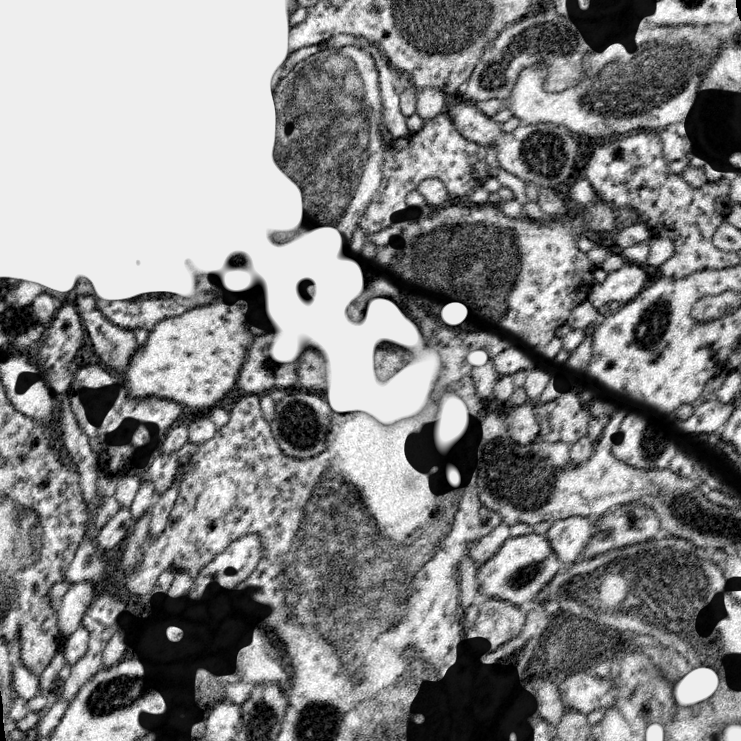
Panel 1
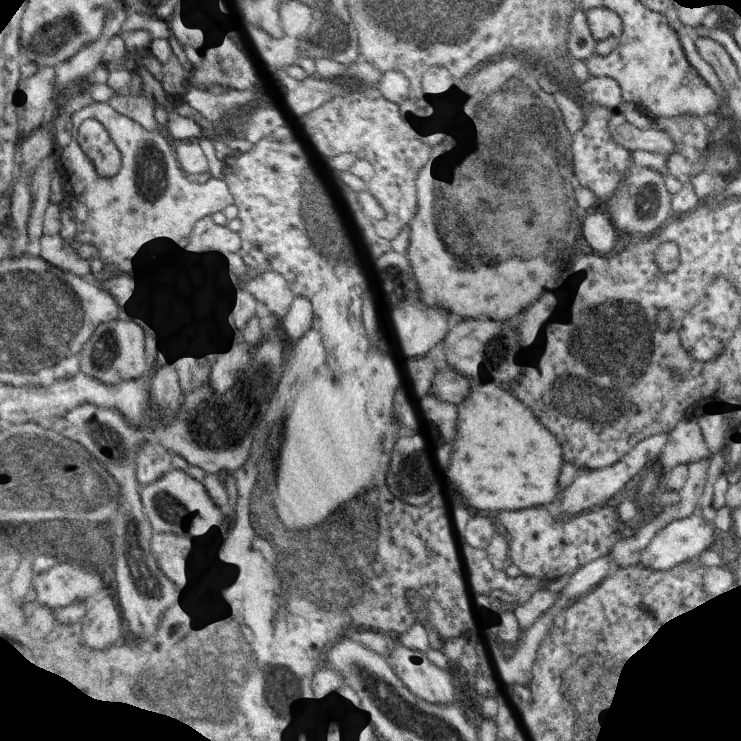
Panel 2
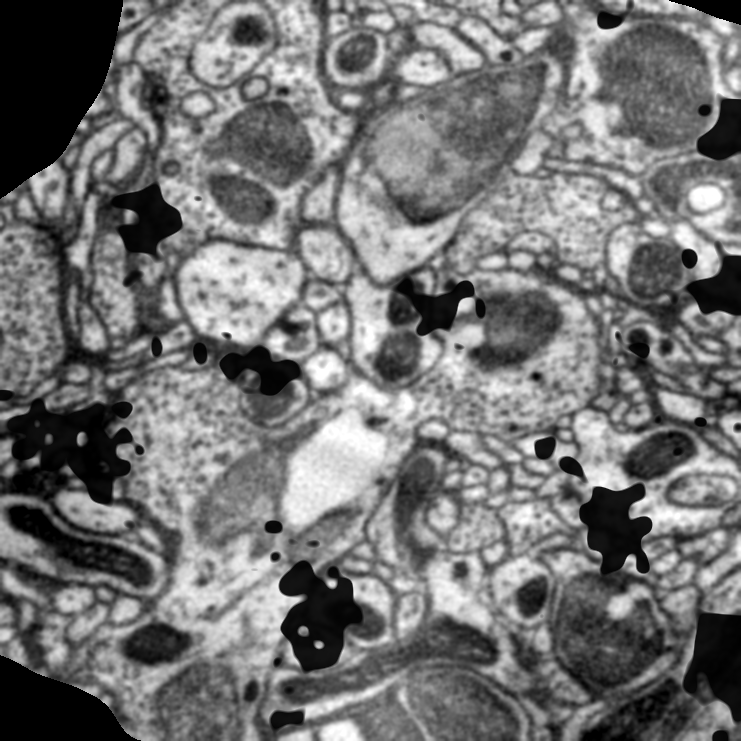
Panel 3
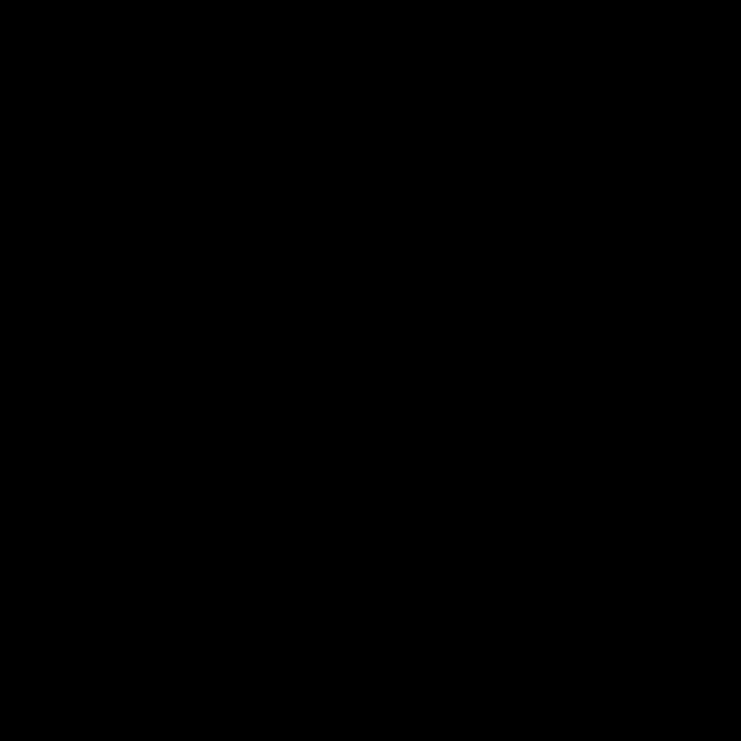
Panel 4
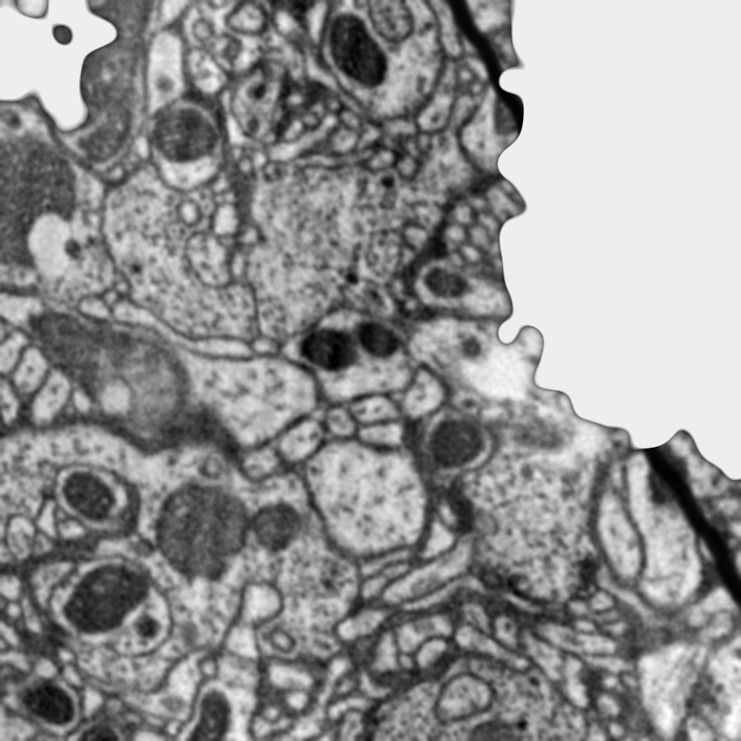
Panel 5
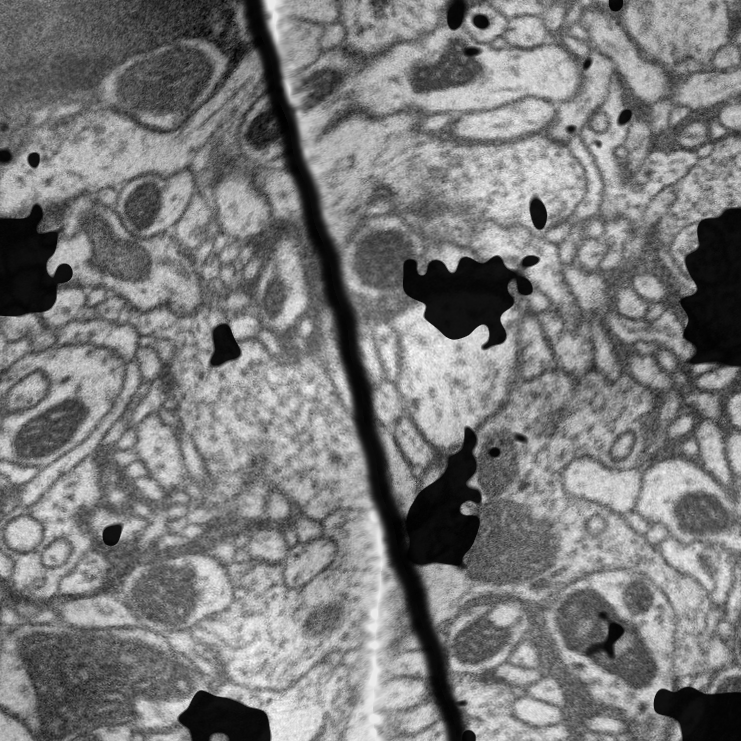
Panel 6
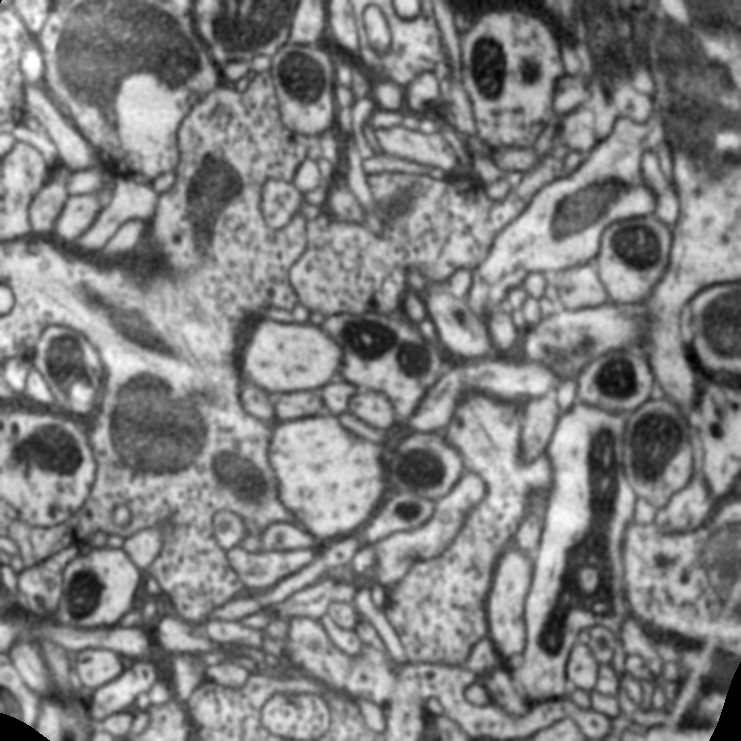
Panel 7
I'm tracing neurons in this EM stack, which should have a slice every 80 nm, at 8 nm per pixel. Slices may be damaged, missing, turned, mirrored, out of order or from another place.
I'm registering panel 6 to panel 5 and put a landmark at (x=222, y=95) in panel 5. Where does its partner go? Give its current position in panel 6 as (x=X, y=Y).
(x=111, y=557)

